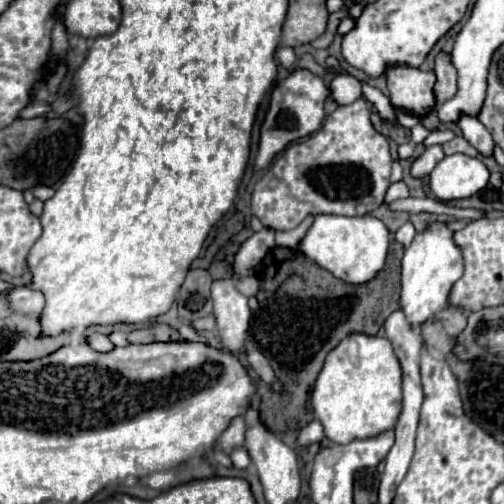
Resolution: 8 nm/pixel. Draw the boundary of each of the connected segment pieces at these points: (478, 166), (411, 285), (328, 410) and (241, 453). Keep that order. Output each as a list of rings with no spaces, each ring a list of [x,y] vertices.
[[[466,154],[444,156],[430,174],[430,188],[442,202],[468,198],[488,184],[490,172],[478,158]]]
[[[430,222],[426,230],[414,236],[402,258],[402,292],[400,304],[412,326],[420,326],[448,304],[454,282],[464,274],[464,258],[454,242],[454,232],[448,222]]]
[[[350,334],[348,338],[344,338],[326,356],[324,368],[314,384],[312,408],[316,418],[324,426],[326,438],[330,438],[334,444],[346,444],[354,438],[374,438],[374,434],[392,430],[402,410],[402,370],[398,366],[398,358],[394,358],[394,348],[390,346],[388,338],[366,334]]]
[[[236,448],[236,450],[230,454],[230,458],[232,458],[232,464],[234,464],[238,470],[248,470],[248,466],[250,466],[250,456],[248,456],[248,452],[246,452],[244,448]]]

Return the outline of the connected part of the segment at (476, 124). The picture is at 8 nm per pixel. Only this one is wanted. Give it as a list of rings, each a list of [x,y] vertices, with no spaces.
[[[462,114],[462,118],[458,118],[458,128],[462,130],[462,136],[484,156],[492,156],[492,148],[494,148],[494,140],[490,136],[490,132],[482,126],[482,122],[476,116],[470,114]]]

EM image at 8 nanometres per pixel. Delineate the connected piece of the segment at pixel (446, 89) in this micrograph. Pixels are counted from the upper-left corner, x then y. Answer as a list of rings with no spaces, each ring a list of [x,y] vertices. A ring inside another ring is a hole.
[[[440,52],[436,56],[434,72],[436,72],[434,96],[436,96],[436,106],[440,106],[442,102],[454,98],[454,94],[456,94],[456,70],[454,70],[450,54]]]

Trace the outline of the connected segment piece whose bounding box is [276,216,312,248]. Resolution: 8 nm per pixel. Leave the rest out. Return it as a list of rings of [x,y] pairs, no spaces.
[[[312,216],[306,218],[298,228],[294,230],[278,230],[276,232],[276,246],[282,246],[282,248],[296,248],[296,244],[300,242],[300,238],[306,234],[308,226],[312,224]]]

